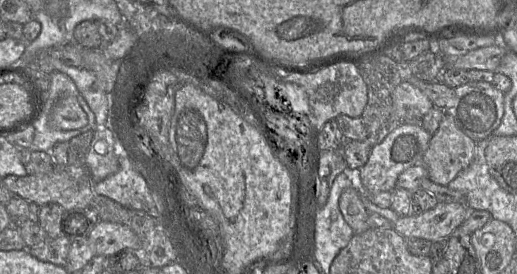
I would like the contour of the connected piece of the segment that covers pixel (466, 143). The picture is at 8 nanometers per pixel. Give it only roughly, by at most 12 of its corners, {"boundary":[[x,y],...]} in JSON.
{"boundary":[[444,113],[423,155],[447,186],[473,162],[476,141]]}

